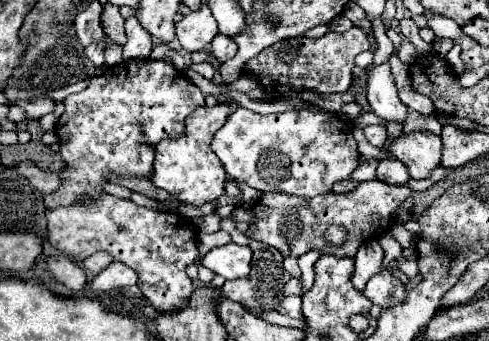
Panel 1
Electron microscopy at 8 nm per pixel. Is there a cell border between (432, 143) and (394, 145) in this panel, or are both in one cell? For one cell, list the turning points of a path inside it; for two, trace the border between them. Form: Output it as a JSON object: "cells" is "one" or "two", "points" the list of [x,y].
{"cells":"one","points":[[409,146]]}

